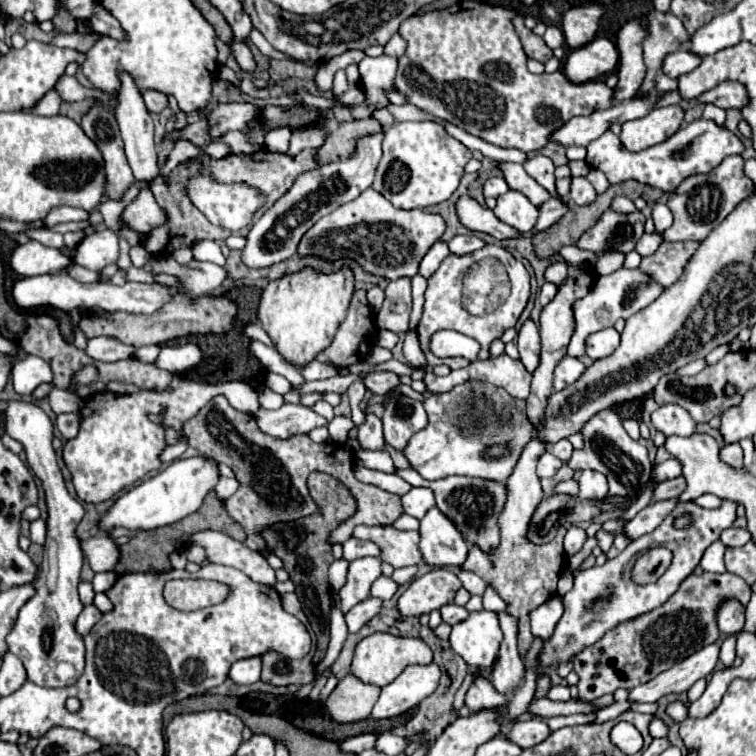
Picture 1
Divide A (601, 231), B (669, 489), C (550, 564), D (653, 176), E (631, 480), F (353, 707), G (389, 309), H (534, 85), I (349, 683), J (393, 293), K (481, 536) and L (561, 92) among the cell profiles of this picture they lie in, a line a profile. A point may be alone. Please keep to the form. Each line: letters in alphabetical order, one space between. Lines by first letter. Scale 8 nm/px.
A
B
C
D
E
F I
G J
H L
K

